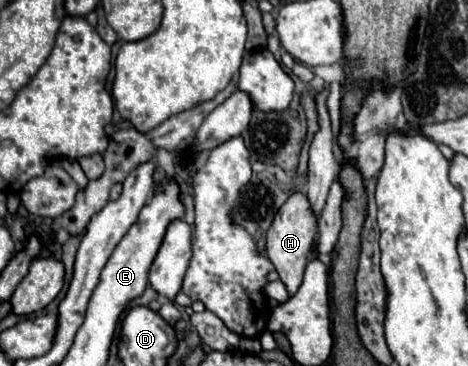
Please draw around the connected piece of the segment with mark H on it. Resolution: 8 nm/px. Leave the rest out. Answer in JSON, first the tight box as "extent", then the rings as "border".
{"extent":[267,193,317,297],"border":[[[293,193],[287,199],[287,203],[283,203],[283,207],[277,211],[277,215],[267,231],[267,257],[275,265],[279,279],[287,287],[289,297],[293,297],[297,293],[297,289],[303,281],[305,267],[311,259],[311,245],[315,241],[315,235],[317,235],[317,219],[311,213],[307,197],[301,193]]]}

